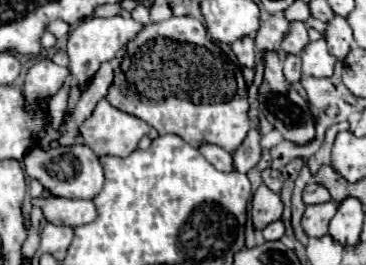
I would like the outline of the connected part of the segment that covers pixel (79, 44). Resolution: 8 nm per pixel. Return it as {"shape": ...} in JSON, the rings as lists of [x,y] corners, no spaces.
{"shape":[[[113,16],[113,18],[89,18],[83,20],[71,34],[69,34],[69,42],[67,42],[67,54],[69,54],[69,68],[77,78],[79,86],[87,86],[97,70],[101,68],[101,62],[107,62],[109,58],[113,58],[117,54],[119,48],[123,48],[131,38],[135,38],[141,30],[141,24],[135,22],[133,18],[121,18],[121,16]]]}

